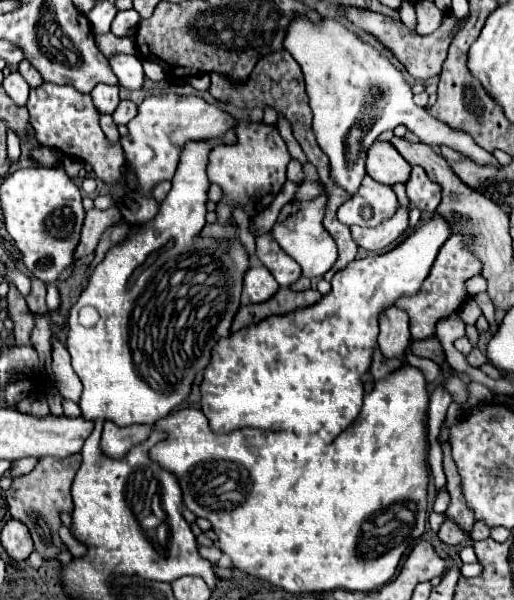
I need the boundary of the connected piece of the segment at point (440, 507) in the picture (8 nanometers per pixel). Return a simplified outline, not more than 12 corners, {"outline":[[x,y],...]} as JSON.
{"outline":[[441,487],[433,501],[433,511],[445,513],[449,505],[447,487]]}

